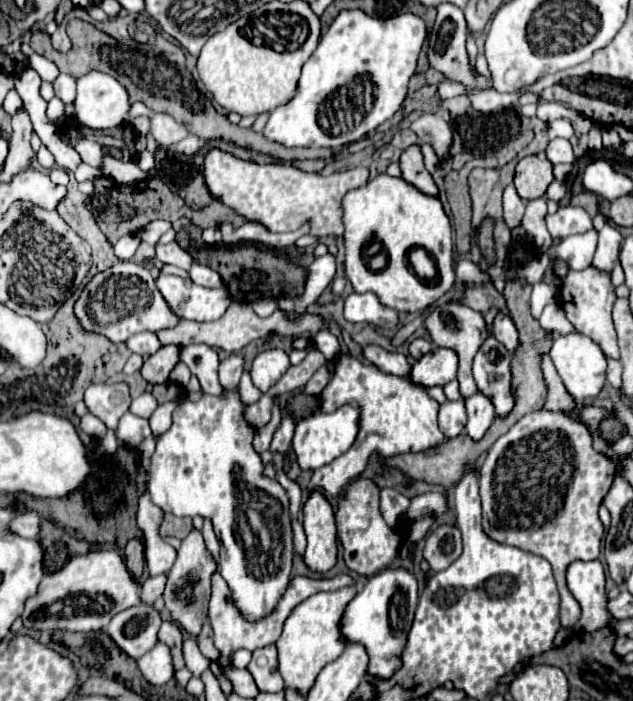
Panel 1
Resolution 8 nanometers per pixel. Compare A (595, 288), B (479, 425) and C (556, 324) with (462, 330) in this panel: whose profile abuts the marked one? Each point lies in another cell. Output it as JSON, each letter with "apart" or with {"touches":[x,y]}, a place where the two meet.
{"A":"apart","B":{"touches":[470,395]},"C":"apart"}

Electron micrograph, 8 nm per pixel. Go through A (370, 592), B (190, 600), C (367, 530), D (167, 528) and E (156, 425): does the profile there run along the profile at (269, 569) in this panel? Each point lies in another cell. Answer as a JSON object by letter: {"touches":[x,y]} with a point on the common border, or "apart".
{"A":"apart","B":{"touches":[217,563]},"C":"apart","D":{"touches":[177,516]},"E":{"touches":[171,421]}}

